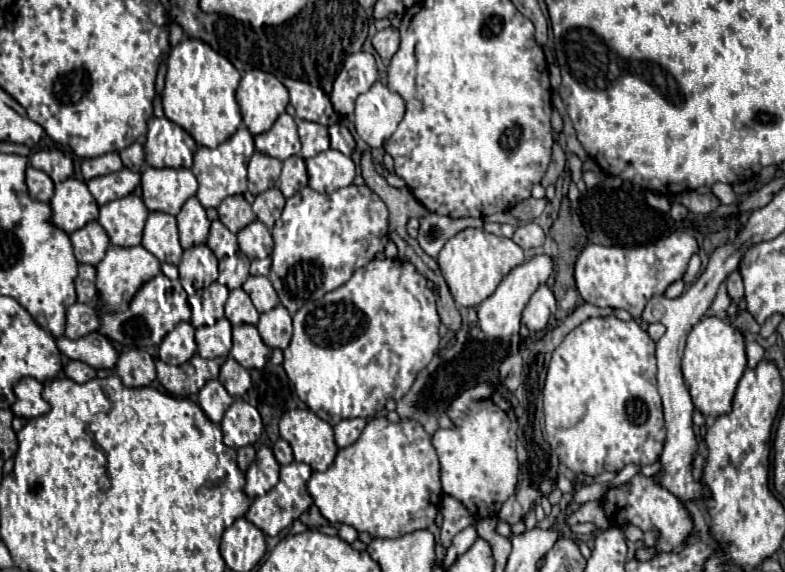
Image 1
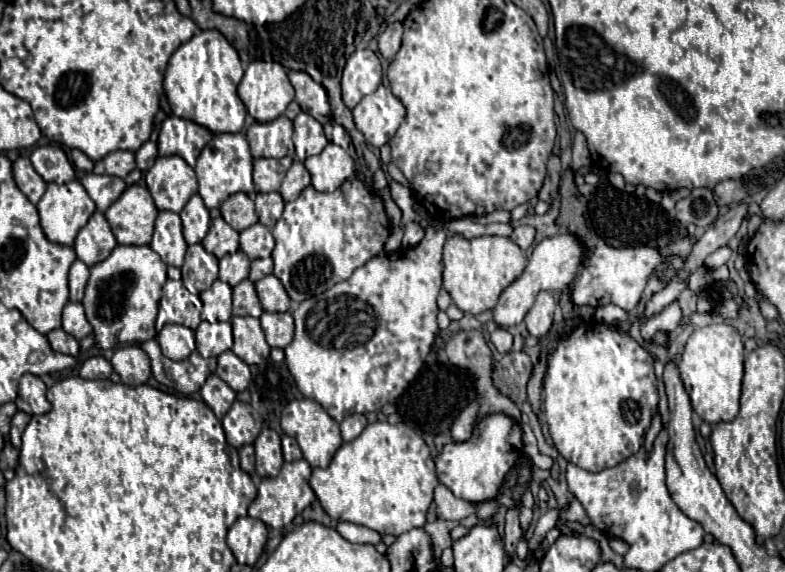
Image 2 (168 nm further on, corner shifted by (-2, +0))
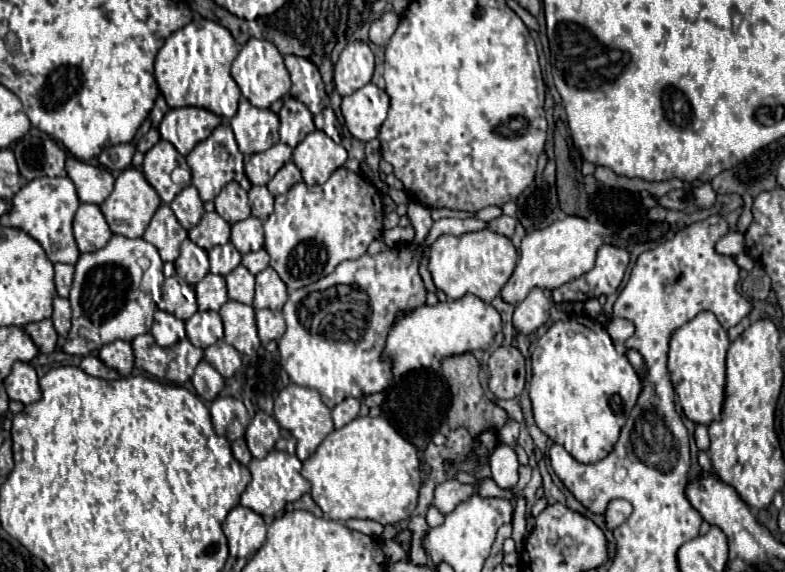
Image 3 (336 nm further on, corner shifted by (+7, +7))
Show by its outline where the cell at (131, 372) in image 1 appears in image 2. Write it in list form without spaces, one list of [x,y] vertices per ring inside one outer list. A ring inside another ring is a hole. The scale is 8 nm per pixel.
[[[126,345],[120,347],[114,357],[110,359],[114,371],[120,375],[124,385],[136,387],[148,381],[148,377],[152,375],[150,371],[150,359],[148,355],[140,349],[140,345]]]

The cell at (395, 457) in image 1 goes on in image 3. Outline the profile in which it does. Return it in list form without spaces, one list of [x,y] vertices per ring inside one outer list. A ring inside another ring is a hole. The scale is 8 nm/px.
[[[383,416],[355,418],[351,424],[333,430],[315,450],[315,454],[303,462],[301,476],[311,482],[311,496],[319,504],[325,516],[331,520],[367,518],[383,526],[399,524],[409,518],[417,506],[417,496],[421,488],[421,462],[417,458],[417,448],[407,442]]]

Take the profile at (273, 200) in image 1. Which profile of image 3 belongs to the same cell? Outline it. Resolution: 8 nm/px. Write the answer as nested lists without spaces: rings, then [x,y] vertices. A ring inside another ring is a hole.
[[[253,186],[249,190],[251,214],[259,220],[265,220],[273,212],[273,196],[265,186]]]

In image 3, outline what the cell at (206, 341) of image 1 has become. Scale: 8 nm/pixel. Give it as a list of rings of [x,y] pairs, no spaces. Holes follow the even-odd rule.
[[[217,312],[193,314],[185,322],[185,328],[187,328],[187,338],[197,348],[207,348],[207,346],[215,344],[219,338],[223,338],[223,322]]]

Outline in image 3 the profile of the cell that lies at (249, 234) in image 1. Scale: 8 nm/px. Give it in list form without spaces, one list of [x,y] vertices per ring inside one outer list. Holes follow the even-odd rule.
[[[249,216],[231,226],[231,242],[241,252],[257,252],[263,248],[263,224],[259,218]]]

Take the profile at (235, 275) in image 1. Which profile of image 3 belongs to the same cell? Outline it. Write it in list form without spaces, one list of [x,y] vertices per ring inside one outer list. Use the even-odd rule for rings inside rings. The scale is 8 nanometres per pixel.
[[[229,242],[225,246],[215,246],[213,250],[209,250],[209,262],[211,262],[211,272],[213,274],[227,276],[231,270],[235,270],[241,264],[241,254]]]

